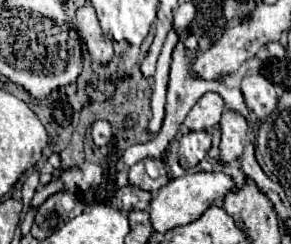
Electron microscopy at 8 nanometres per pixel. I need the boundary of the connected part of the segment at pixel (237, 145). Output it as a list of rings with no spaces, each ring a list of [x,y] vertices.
[[[226,109],[220,119],[220,131],[222,131],[220,161],[232,163],[242,155],[244,143],[248,139],[248,123],[240,113]]]

